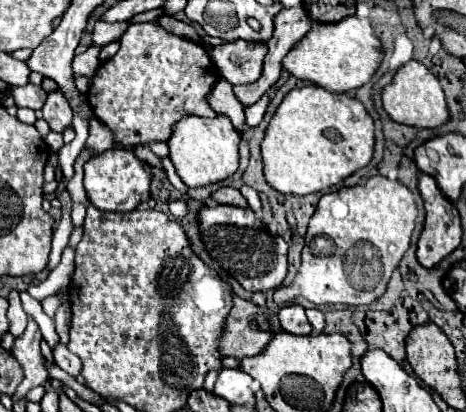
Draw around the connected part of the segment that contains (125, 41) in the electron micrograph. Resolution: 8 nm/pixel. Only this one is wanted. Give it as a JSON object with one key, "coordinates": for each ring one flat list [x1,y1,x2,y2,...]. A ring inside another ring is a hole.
{"coordinates":[[144,22,128,26,120,38,120,50,96,70,86,96,94,116,114,132,116,142,134,148,152,140,166,142,172,124,186,114,214,118,216,112,208,106,206,94,218,78,206,48,166,32,154,22]]}

